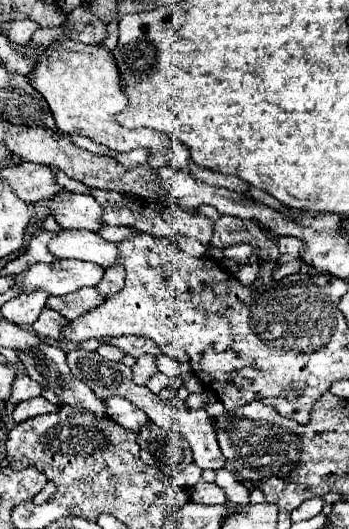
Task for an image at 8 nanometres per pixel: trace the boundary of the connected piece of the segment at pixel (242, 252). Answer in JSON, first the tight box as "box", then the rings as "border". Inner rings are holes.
{"box":[224,245,260,265],"border":[[[234,245],[234,247],[230,247],[230,249],[224,249],[224,257],[236,261],[238,265],[248,263],[250,257],[258,257],[258,259],[260,259],[258,249],[252,249],[250,245]]]}

